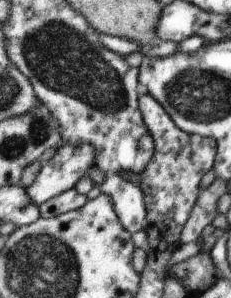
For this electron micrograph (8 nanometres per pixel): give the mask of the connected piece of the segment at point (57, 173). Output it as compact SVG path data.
M88 143L60 144L52 157L42 165L30 187L23 187L26 195L39 206L60 195L60 192L73 188L78 179L86 176L87 171L96 165L94 153L94 147Z

